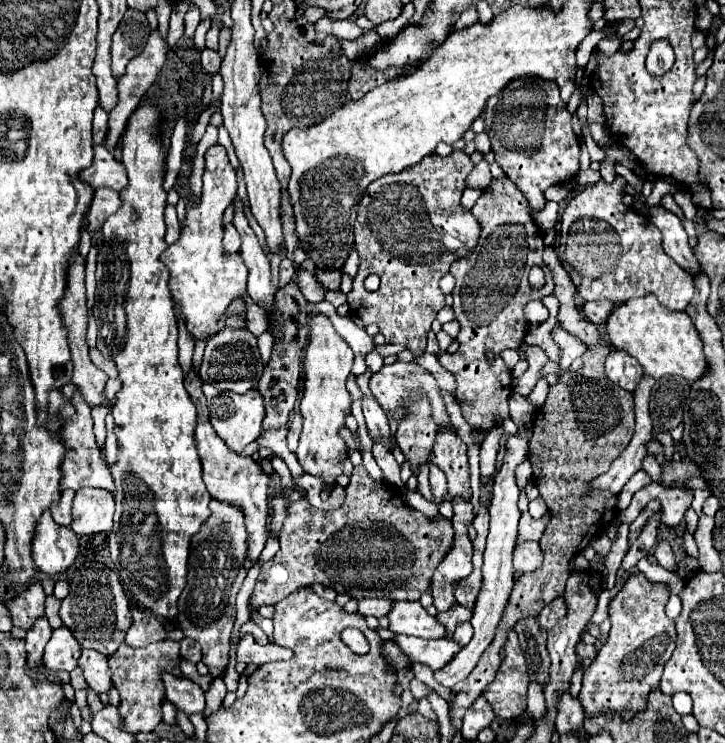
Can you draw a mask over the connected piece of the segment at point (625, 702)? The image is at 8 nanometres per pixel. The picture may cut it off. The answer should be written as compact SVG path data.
M643 573L629 575L621 591L611 599L609 603L609 619L611 619L611 631L609 639L603 645L603 649L597 653L593 663L585 669L583 675L583 687L579 693L579 703L585 711L585 715L621 715L623 719L631 719L631 715L637 715L637 711L645 711L645 703L649 697L649 691L655 691L661 681L661 673L665 663L671 659L675 651L675 623L665 615L665 605L669 599L669 591L661 583L651 583L643 577Z

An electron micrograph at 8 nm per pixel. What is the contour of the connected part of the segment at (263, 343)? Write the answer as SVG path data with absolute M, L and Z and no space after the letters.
M268 330L264 331L258 338L257 346L259 352L261 353L261 358L263 359L264 366L268 363L271 357L273 344L274 344L273 337Z

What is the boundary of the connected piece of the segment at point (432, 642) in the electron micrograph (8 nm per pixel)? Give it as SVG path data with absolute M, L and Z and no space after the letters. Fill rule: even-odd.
M395 635L393 641L409 657L409 661L417 661L417 663L429 665L431 669L443 667L461 649L455 641L445 639L445 637L443 639L421 639L421 637Z

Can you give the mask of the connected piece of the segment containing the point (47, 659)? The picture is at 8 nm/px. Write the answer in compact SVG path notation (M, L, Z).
M63 625L53 629L53 635L45 647L43 665L53 671L73 671L77 667L77 659L81 655L81 647L77 639L73 639L71 631Z

